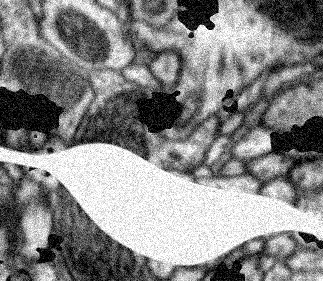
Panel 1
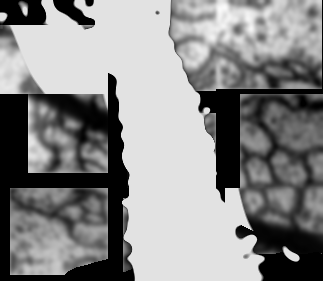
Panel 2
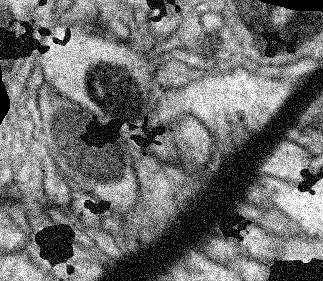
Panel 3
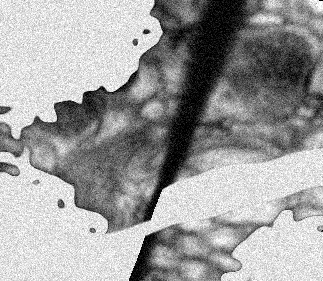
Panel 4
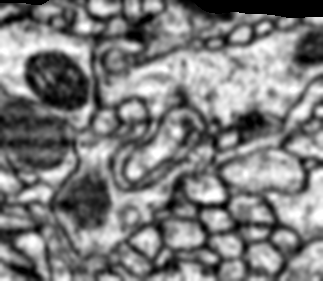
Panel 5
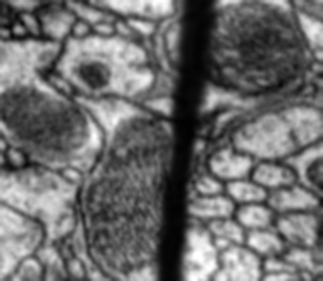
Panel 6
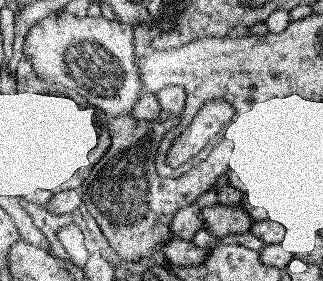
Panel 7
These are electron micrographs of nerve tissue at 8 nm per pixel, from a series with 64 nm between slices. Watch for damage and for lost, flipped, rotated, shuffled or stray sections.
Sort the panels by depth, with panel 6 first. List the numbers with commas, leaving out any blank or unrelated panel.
6, 1, 4, 7, 5, 3, 2

